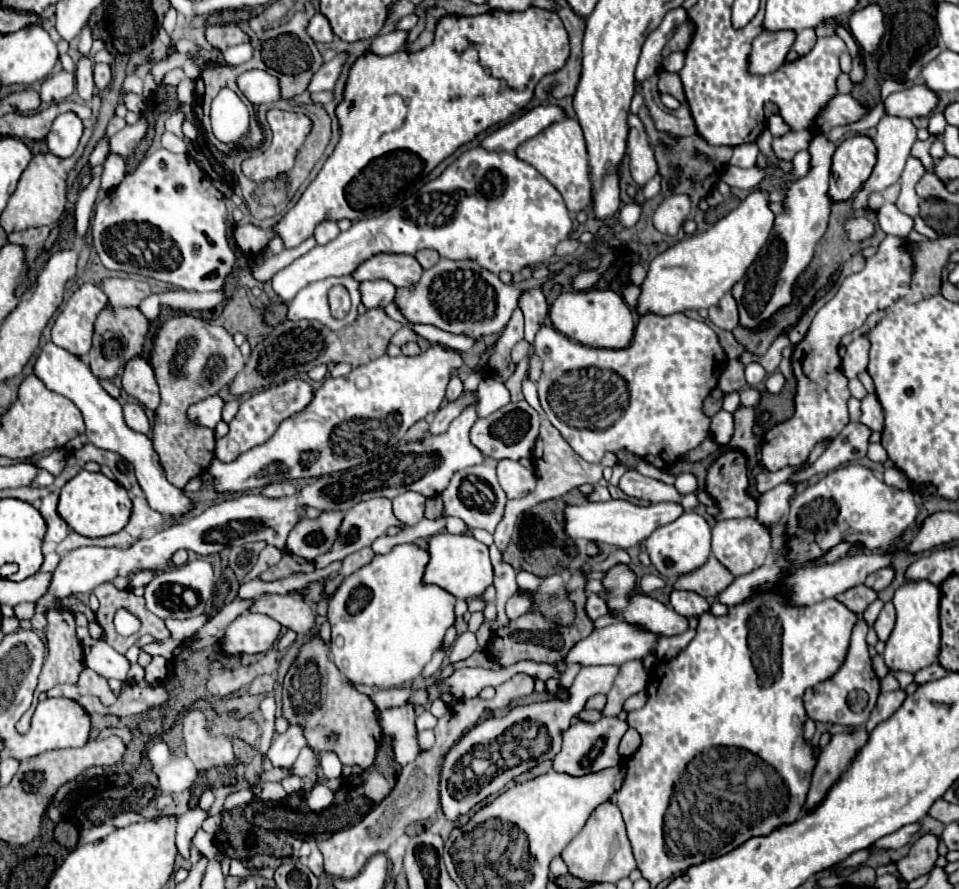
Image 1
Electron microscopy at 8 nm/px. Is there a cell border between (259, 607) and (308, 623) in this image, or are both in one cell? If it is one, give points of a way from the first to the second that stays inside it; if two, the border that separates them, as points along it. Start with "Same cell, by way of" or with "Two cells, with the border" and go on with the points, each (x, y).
Same cell, by way of (283, 611)

